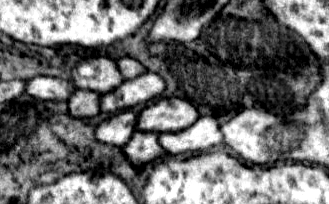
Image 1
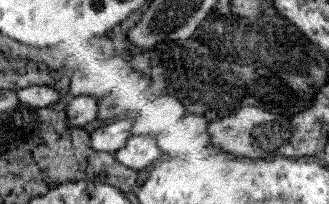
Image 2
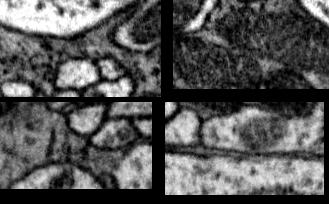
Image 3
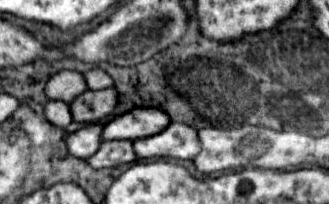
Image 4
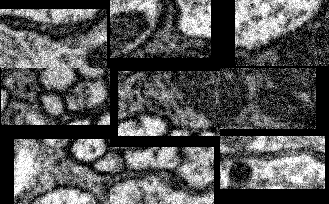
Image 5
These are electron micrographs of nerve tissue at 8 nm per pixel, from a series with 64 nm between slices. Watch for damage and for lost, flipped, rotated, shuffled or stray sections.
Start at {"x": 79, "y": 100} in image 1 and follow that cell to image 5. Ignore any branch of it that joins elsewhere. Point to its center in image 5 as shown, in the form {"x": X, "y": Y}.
{"x": 54, "y": 104}

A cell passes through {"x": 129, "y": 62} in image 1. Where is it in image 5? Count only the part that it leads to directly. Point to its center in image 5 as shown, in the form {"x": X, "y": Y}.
{"x": 90, "y": 70}

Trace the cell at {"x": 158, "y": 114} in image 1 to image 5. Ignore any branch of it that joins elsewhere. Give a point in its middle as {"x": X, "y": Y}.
{"x": 147, "y": 126}

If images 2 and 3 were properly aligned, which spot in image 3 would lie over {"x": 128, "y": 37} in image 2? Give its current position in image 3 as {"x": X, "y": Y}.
{"x": 128, "y": 36}

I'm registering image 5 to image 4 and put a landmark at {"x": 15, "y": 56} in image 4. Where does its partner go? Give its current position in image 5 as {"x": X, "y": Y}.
{"x": 12, "y": 64}

